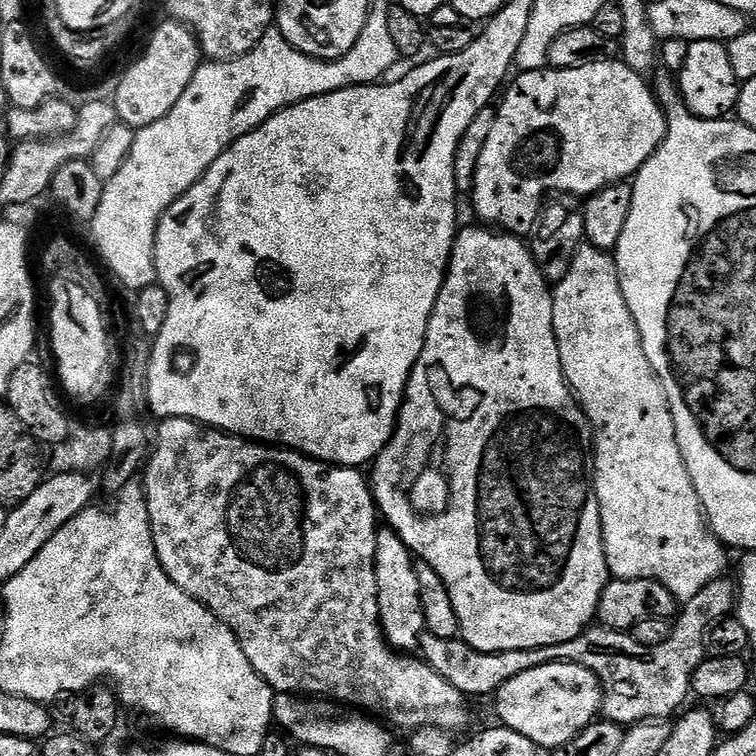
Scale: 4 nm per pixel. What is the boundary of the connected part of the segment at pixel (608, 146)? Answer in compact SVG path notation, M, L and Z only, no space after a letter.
M605 58L596 60L593 64L586 66L578 66L577 68L539 68L533 72L520 72L517 80L507 85L506 91L503 93L502 99L496 108L496 121L494 122L494 130L490 130L490 138L486 138L486 146L482 146L482 158L478 158L478 170L474 174L474 182L470 199L476 207L476 212L481 216L483 223L488 226L495 226L497 229L510 232L513 234L525 234L536 224L536 219L540 216L540 203L547 198L551 192L569 192L572 196L580 196L579 198L587 198L594 195L598 190L602 190L611 184L618 184L627 181L629 178L635 177L640 167L649 160L660 143L663 142L664 136L667 134L667 122L664 118L664 112L656 100L656 92L648 89L648 84L643 75L632 69L631 66L625 64L623 59Z

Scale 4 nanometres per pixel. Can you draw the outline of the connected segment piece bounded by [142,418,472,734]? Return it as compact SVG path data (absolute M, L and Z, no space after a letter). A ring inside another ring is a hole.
M170 418L169 420L160 420L160 433L154 439L154 451L150 456L150 463L147 465L146 471L143 473L144 493L146 494L146 502L148 503L148 513L150 514L150 526L152 527L152 537L154 538L154 550L158 554L158 562L162 566L162 570L166 570L166 574L174 582L174 586L178 586L186 594L190 594L190 598L194 598L198 603L205 604L206 607L215 614L216 619L224 623L225 626L238 638L238 642L242 646L242 650L246 654L246 658L250 658L250 666L254 666L254 670L272 687L273 693L276 694L303 694L308 698L327 698L333 702L339 702L345 706L351 706L356 710L363 710L365 713L371 714L373 717L379 718L381 721L387 722L389 725L397 724L400 728L408 728L407 730L415 730L417 728L440 728L449 734L457 734L472 720L472 712L468 709L469 701L458 690L454 690L454 686L450 686L450 682L446 682L446 678L442 678L442 674L438 674L429 664L424 663L423 659L417 658L412 654L401 654L389 644L387 638L384 637L384 628L380 624L380 611L378 610L378 582L376 581L376 533L378 531L378 509L376 506L376 497L372 495L372 486L367 475L364 476L359 467L346 468L342 464L325 464L323 460L313 460L310 456L305 456L302 452L293 452L290 448L282 448L271 444L261 444L259 442L249 442L242 436L231 436L229 432L219 432L216 428L210 428L206 424L199 424L196 420L187 420L186 418Z

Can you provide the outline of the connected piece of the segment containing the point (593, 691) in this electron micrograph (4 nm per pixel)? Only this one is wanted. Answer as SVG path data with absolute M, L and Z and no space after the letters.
M543 664L534 670L526 670L518 674L518 678L510 678L510 682L502 685L494 693L495 700L499 723L510 730L518 730L518 734L526 734L526 738L530 738L530 742L534 742L540 750L562 747L590 727L602 712L600 680L590 670L577 664Z

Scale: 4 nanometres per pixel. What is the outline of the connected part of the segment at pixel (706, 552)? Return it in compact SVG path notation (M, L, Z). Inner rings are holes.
M582 246L576 251L574 262L570 262L570 270L566 274L566 278L562 278L562 282L555 285L552 297L554 298L554 334L558 342L558 354L562 358L562 370L565 378L568 379L568 385L572 388L594 429L594 483L600 507L600 525L604 535L604 553L608 571L618 580L657 580L662 582L662 586L666 586L666 590L670 590L670 594L676 596L677 601L686 602L690 598L694 598L694 594L698 594L698 590L702 590L702 586L710 586L710 582L721 579L727 573L724 571L728 568L730 552L725 545L720 543L720 539L712 533L708 526L704 508L700 505L696 487L690 478L680 443L676 437L674 418L664 388L646 358L646 350L642 346L638 326L630 314L630 306L626 306L626 298L622 294L622 282L616 269L615 259L609 253L597 248ZM624 467L640 468L640 472L628 472L625 476L620 476L624 472Z

